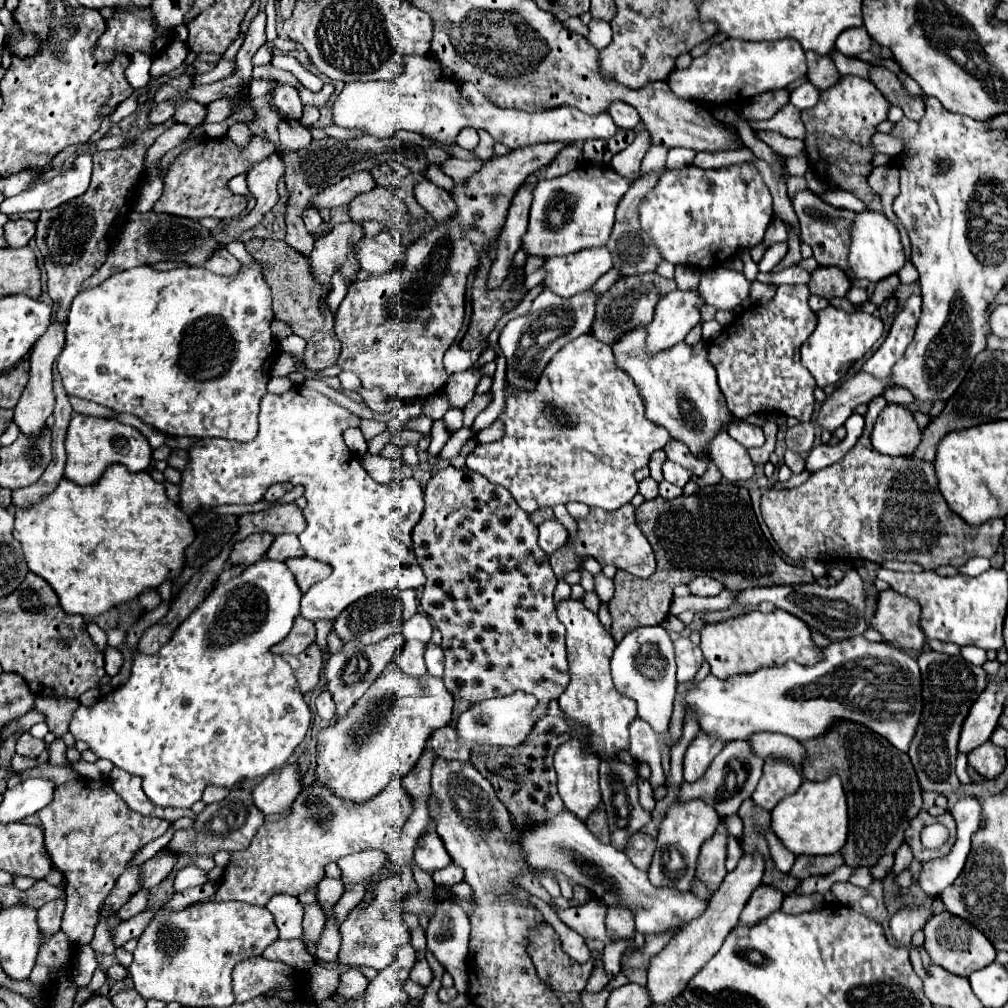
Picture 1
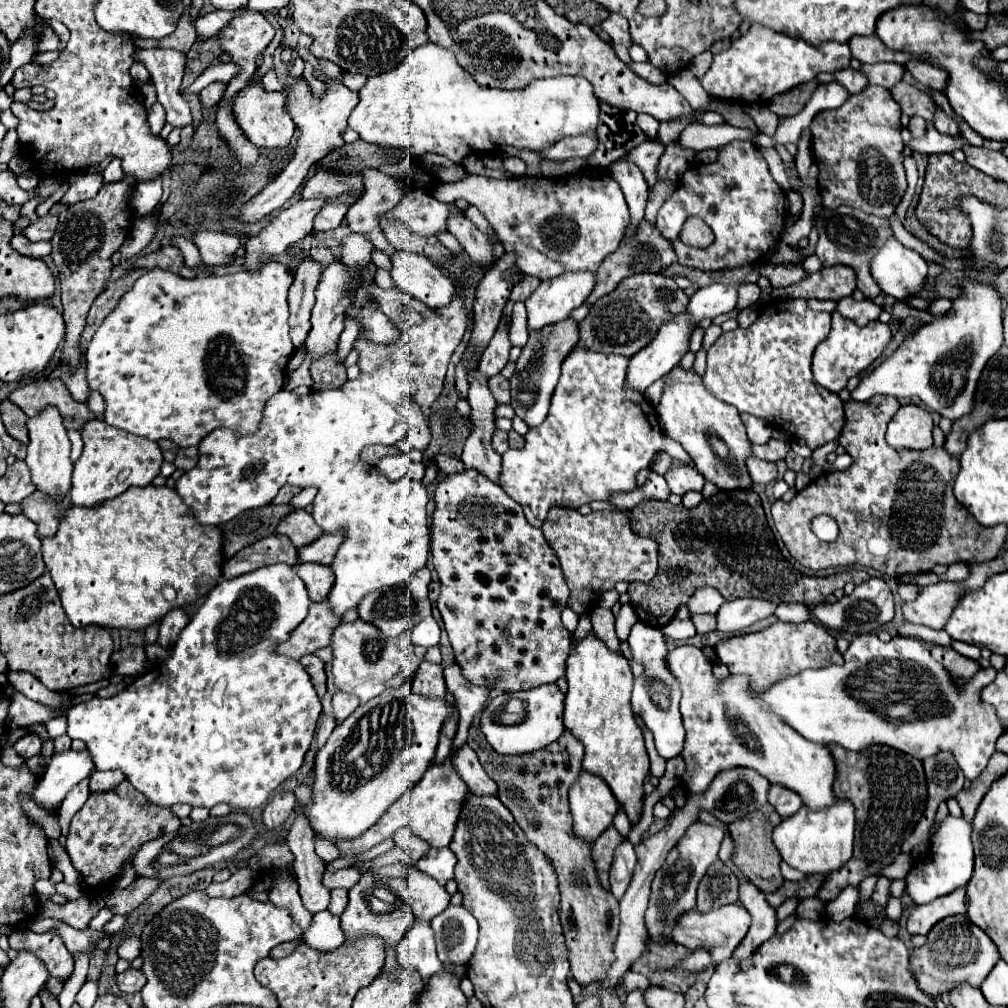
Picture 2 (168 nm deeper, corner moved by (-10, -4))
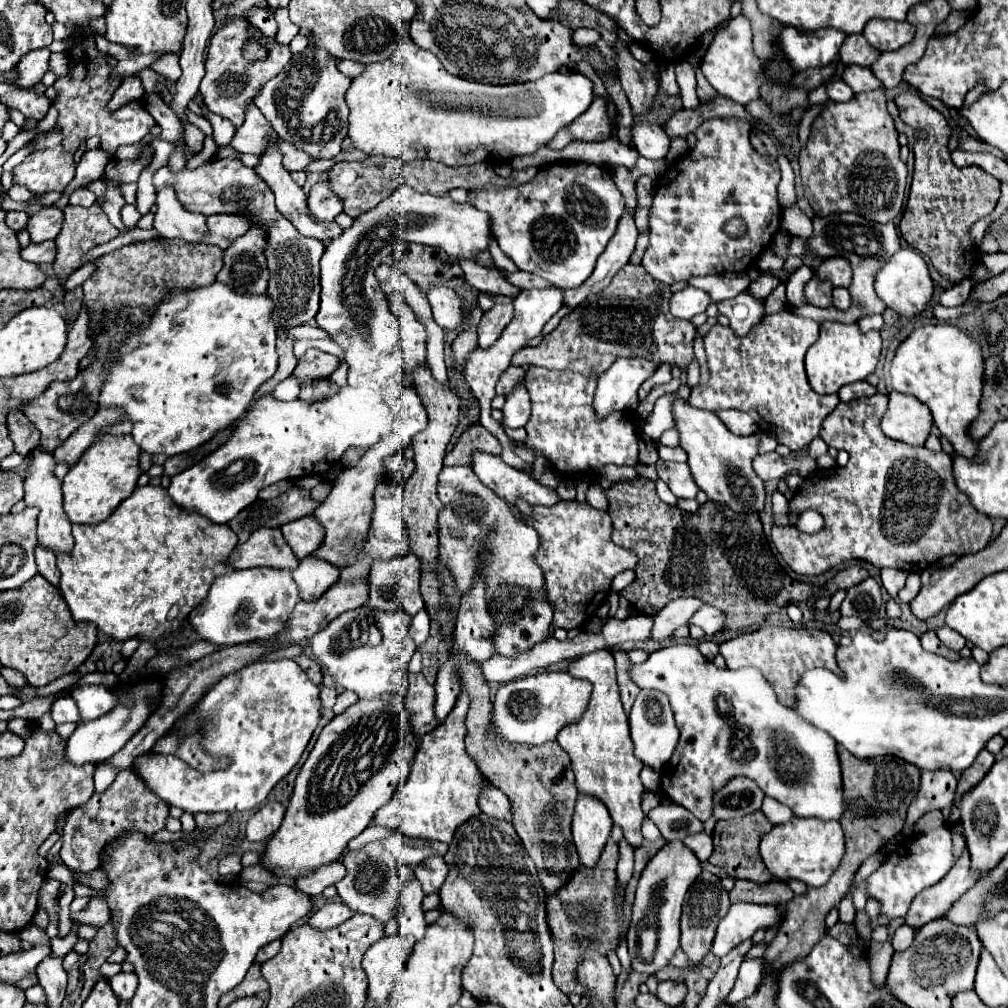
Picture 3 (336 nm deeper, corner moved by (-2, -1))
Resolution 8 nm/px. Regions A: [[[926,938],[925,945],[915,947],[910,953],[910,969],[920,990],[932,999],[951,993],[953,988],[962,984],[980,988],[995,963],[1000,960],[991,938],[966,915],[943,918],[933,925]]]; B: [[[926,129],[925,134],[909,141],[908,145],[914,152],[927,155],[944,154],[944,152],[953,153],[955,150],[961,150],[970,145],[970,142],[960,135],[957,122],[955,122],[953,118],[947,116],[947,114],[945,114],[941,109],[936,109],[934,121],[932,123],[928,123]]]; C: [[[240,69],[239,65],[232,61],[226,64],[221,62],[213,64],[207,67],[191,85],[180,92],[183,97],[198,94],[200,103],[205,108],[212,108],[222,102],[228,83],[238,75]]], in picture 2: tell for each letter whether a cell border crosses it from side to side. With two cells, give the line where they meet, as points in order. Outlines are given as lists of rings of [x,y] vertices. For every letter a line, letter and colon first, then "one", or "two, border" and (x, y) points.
A: one
B: two, border (933, 122), (934, 127), (939, 132), (953, 136), (960, 135)
C: two, border (227, 83), (221, 80), (211, 81), (198, 94)

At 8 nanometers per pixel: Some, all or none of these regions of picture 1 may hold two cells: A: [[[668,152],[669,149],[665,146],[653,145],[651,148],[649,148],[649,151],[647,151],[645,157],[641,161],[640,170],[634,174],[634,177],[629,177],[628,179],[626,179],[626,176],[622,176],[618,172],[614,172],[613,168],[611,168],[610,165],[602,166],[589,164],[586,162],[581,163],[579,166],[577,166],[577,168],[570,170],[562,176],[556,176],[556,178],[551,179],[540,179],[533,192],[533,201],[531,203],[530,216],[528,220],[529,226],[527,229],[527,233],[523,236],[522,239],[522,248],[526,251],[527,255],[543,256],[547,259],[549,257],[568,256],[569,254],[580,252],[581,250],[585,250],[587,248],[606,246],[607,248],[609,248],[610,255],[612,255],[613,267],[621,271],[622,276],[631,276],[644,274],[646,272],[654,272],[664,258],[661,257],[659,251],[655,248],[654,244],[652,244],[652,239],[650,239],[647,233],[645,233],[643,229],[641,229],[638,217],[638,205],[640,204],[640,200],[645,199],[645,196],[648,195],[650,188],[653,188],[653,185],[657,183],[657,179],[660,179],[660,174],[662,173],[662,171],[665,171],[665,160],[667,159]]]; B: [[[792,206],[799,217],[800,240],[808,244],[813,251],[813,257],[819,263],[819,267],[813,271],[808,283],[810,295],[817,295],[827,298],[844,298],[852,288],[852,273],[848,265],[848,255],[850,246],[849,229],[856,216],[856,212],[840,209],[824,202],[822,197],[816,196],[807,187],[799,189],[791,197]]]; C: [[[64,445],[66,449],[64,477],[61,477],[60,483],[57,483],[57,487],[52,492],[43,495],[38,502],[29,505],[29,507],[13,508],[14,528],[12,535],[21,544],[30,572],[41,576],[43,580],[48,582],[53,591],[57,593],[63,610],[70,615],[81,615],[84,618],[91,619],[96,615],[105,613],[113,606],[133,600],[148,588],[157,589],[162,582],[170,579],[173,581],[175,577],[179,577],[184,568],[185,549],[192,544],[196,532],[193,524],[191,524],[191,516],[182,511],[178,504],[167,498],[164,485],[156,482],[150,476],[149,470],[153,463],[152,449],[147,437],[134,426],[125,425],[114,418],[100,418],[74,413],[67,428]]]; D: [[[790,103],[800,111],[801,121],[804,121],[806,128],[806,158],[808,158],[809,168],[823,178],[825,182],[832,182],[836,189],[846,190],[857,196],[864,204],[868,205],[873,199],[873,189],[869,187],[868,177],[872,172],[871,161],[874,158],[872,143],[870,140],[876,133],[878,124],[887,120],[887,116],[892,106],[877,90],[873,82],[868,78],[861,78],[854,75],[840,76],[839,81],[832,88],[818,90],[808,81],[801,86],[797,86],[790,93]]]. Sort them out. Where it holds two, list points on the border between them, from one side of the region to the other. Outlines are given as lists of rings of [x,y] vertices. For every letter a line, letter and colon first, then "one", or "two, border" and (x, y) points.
A: two, border (661, 171), (651, 171), (642, 175), (620, 197), (615, 208), (613, 224), (606, 245)
B: two, border (819, 266), (837, 265), (851, 279)
C: two, border (148, 470), (131, 471), (125, 465), (114, 462), (98, 480), (86, 486), (63, 477)
D: two, border (820, 91), (818, 100), (811, 107), (800, 111)

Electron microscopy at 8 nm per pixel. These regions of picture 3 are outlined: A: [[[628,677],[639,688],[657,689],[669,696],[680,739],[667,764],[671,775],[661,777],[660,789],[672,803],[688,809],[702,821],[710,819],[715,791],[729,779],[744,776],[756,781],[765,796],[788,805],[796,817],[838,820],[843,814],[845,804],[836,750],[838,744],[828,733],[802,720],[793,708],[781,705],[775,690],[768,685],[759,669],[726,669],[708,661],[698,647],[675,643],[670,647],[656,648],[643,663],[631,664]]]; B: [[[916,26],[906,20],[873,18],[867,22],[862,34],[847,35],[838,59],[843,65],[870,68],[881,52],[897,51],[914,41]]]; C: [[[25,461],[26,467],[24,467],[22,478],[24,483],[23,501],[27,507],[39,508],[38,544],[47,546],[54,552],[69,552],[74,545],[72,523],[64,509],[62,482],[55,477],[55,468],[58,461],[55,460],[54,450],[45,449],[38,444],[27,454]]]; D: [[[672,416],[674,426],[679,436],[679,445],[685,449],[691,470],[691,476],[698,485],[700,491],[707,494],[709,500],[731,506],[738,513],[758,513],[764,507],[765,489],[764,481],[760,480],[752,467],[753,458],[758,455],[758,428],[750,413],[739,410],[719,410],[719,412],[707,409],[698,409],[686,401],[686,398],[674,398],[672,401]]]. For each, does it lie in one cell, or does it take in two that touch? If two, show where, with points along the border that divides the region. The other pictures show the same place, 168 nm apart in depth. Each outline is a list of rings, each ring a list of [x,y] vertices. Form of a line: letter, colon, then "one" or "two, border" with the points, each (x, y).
A: one
B: two, border (862, 33), (871, 43), (881, 51)
C: one
D: two, border (716, 412), (715, 414), (718, 418), (735, 434), (756, 434)

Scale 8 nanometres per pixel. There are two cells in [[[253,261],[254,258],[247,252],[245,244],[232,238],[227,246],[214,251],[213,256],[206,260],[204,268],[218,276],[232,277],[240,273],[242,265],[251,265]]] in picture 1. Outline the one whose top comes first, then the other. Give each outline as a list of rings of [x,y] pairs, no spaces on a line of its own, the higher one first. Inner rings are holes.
[[[232,238],[231,242],[227,244],[225,247],[226,250],[229,251],[230,254],[235,257],[235,259],[239,260],[242,265],[251,265],[254,261],[253,256],[247,252],[245,244],[241,242],[241,240],[236,240],[236,238]]]
[[[223,246],[214,251],[213,256],[210,256],[204,264],[204,268],[223,277],[237,275],[240,273],[241,267],[241,262],[235,259]]]

